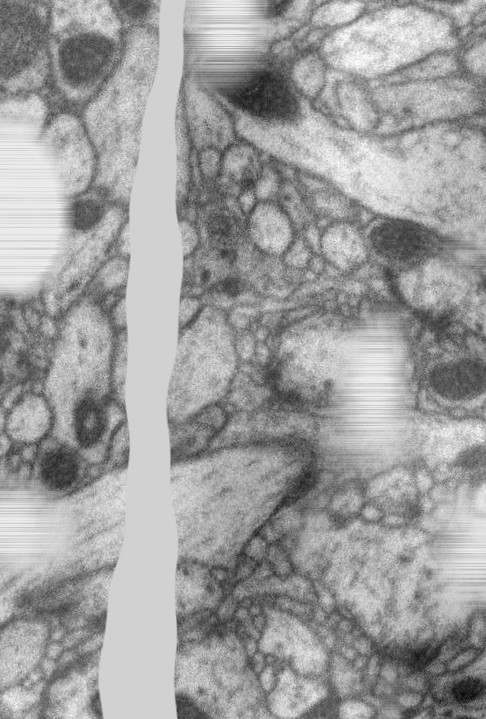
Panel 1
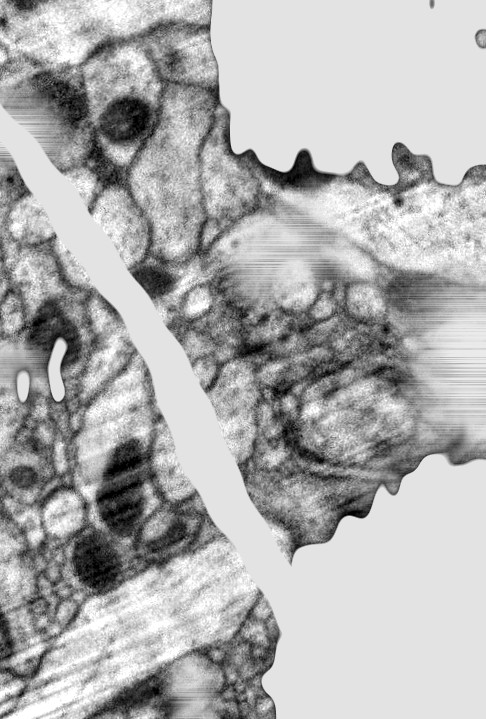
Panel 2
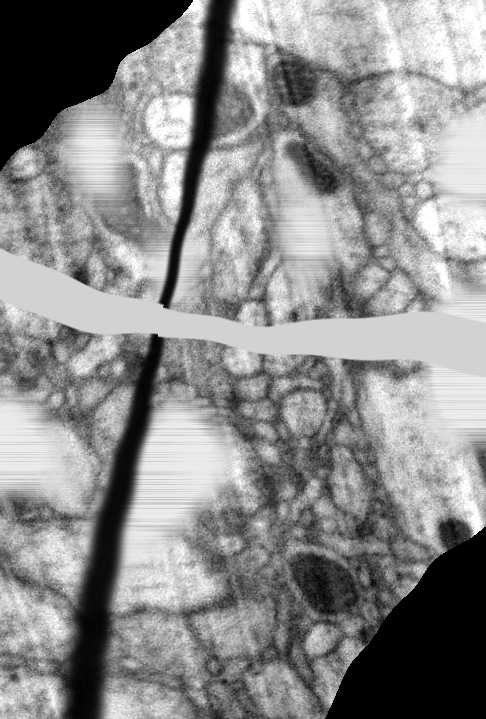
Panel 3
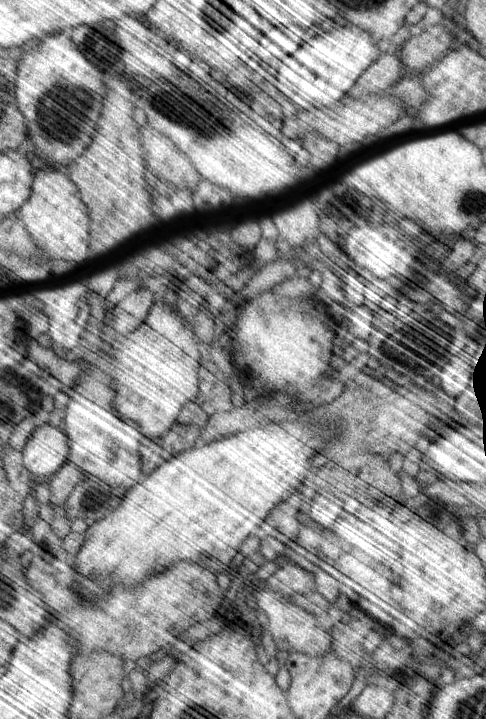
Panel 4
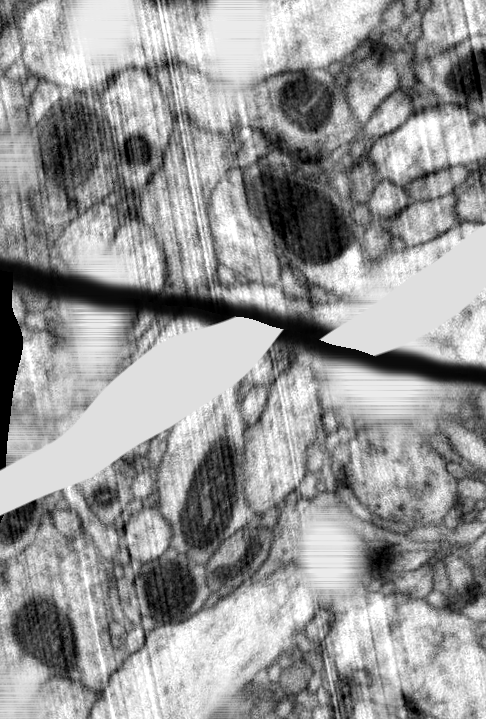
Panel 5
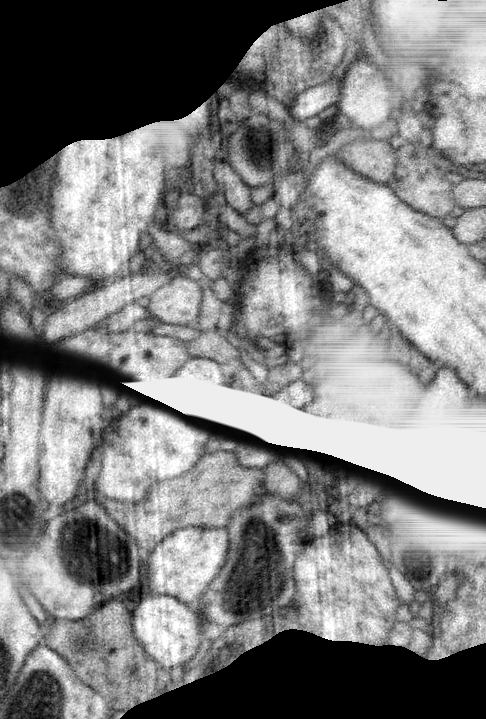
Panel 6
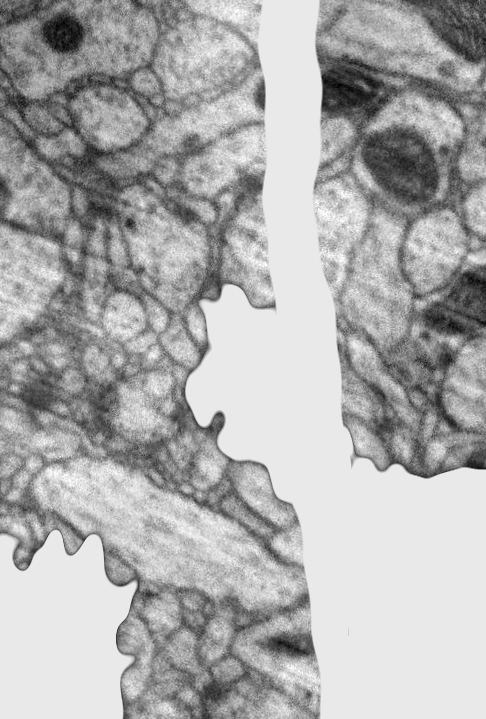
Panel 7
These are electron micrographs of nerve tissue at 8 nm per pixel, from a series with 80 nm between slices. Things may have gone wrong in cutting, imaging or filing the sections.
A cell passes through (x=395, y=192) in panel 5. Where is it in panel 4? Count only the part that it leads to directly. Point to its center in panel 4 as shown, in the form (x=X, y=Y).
(x=322, y=154)

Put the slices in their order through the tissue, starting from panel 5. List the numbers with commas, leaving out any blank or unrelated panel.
5, 2, 1, 4, 3, 6, 7

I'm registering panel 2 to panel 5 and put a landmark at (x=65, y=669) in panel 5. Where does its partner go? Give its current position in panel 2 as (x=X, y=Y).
(x=0, y=655)

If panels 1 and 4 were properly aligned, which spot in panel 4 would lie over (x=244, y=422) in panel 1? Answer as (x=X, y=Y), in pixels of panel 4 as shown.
(x=221, y=419)

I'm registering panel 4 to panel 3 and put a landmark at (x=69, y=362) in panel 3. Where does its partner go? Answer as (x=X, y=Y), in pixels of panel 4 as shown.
(x=49, y=366)

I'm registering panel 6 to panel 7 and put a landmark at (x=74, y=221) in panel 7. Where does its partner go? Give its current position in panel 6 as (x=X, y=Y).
(x=70, y=289)

